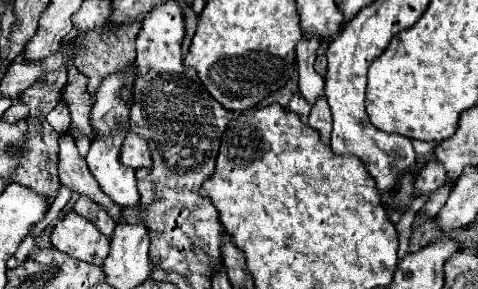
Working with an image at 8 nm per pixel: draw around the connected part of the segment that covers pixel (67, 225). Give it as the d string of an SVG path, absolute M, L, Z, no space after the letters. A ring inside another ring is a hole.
M73 211L53 227L51 245L61 253L91 265L103 265L109 253L109 239L105 239L105 235L87 219L73 215Z

